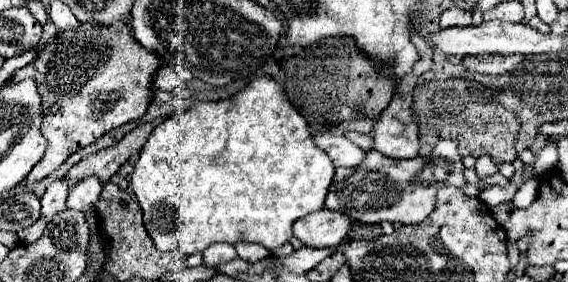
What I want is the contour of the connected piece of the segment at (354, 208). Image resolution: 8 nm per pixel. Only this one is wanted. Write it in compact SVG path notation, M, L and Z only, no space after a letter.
M441 140L431 156L417 156L411 160L395 160L367 150L365 158L355 168L337 168L329 194L325 200L327 210L337 210L351 220L365 224L379 222L401 222L417 224L423 222L435 206L435 194L443 186L463 186L463 162L457 152L455 140Z

